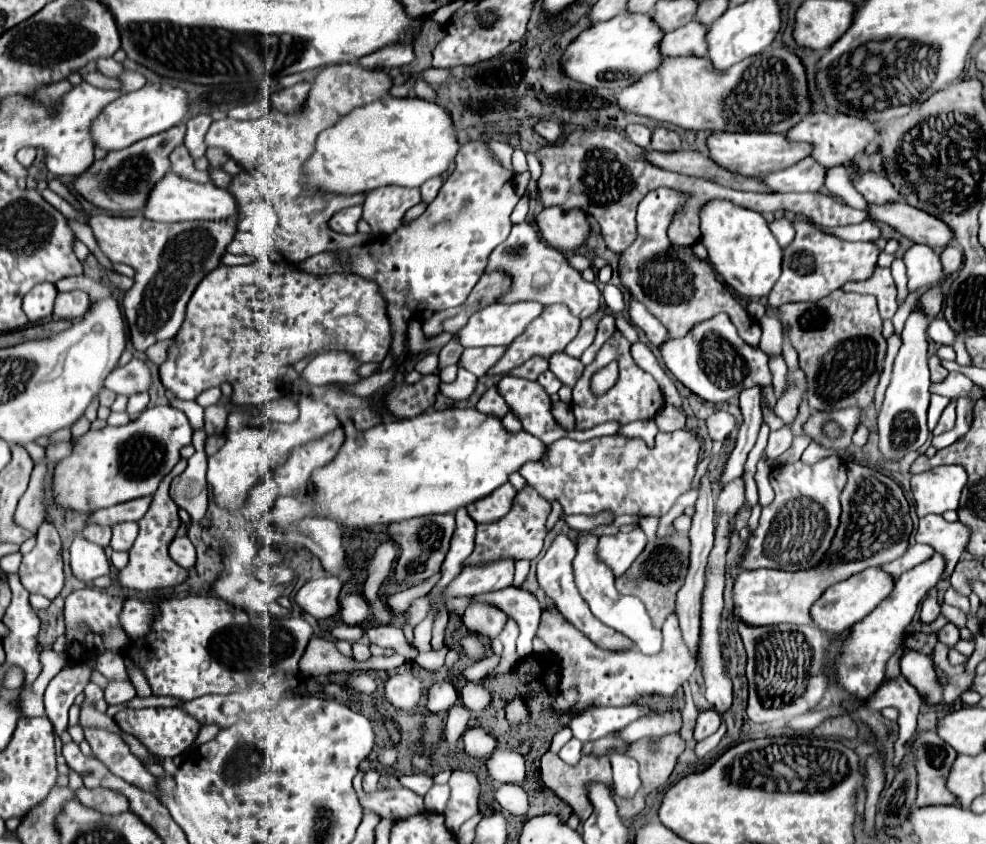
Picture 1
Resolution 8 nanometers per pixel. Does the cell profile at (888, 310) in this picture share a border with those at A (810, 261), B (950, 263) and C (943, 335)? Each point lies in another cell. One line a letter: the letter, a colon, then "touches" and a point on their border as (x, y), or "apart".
A: touches (860, 279)
B: apart
C: apart

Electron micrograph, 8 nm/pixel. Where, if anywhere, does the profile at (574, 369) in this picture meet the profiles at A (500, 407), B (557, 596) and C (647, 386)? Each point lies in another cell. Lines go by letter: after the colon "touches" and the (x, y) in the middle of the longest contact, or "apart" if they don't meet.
A: apart
B: apart
C: touches (578, 378)

